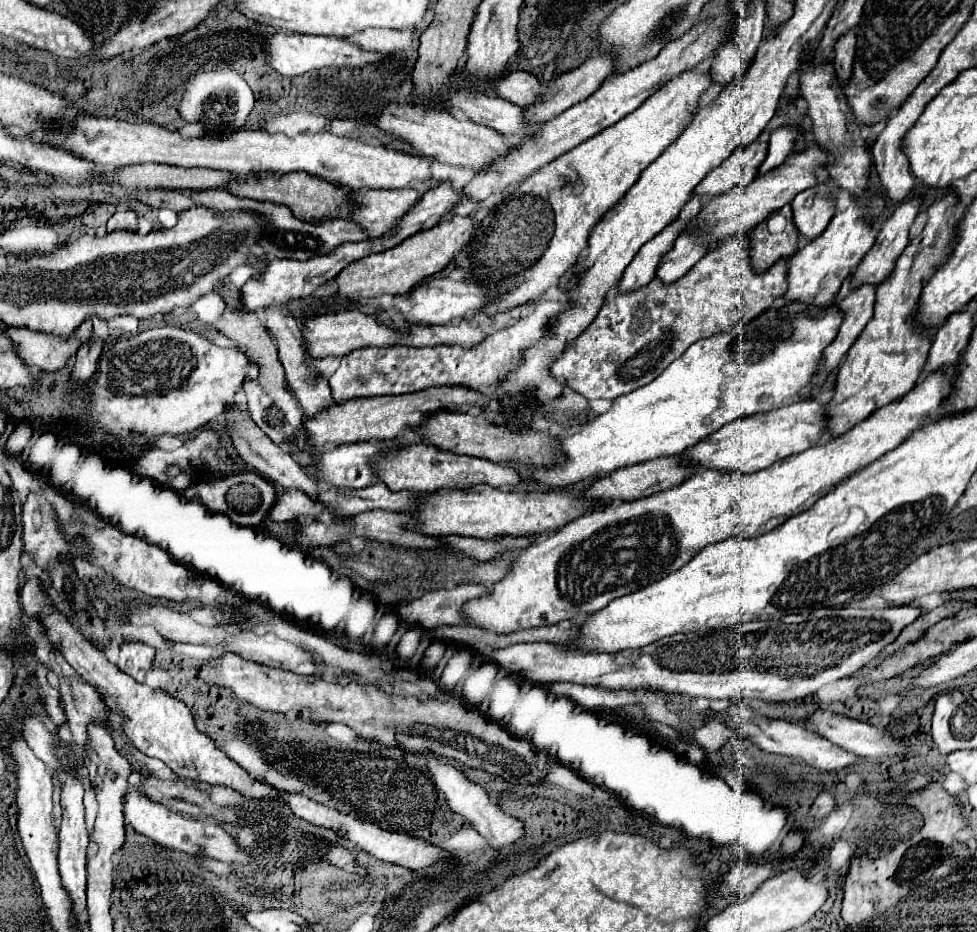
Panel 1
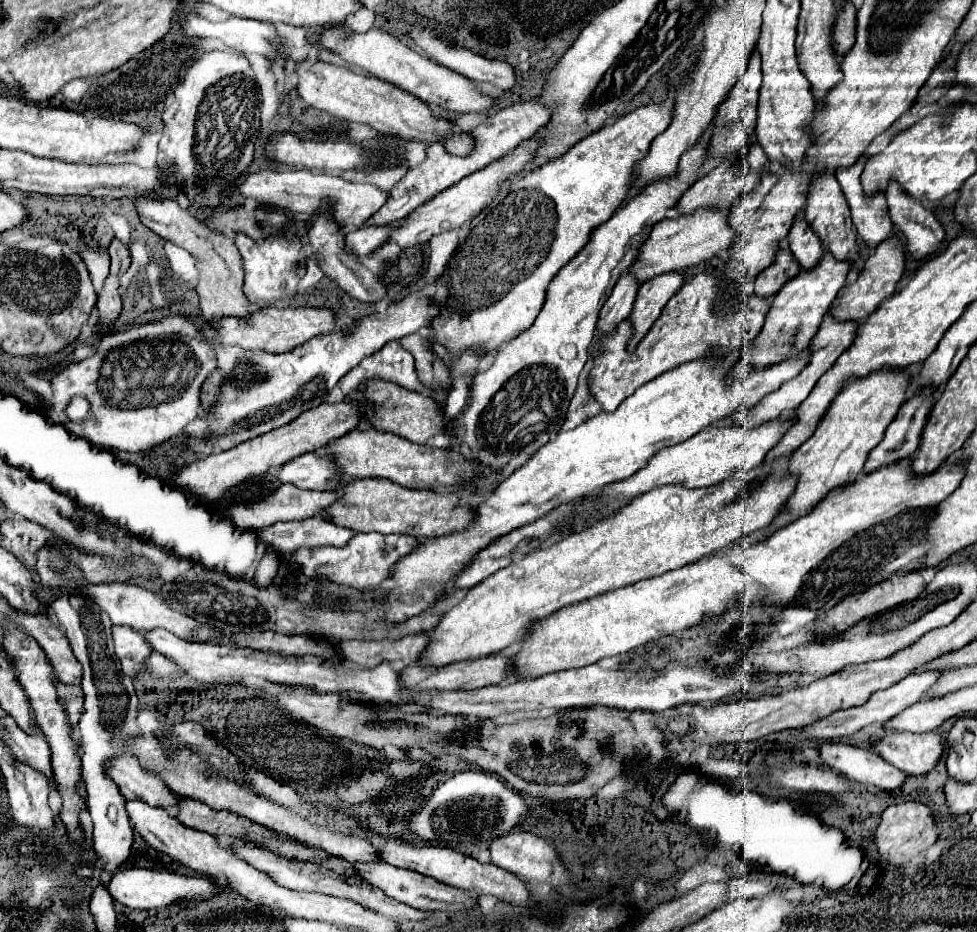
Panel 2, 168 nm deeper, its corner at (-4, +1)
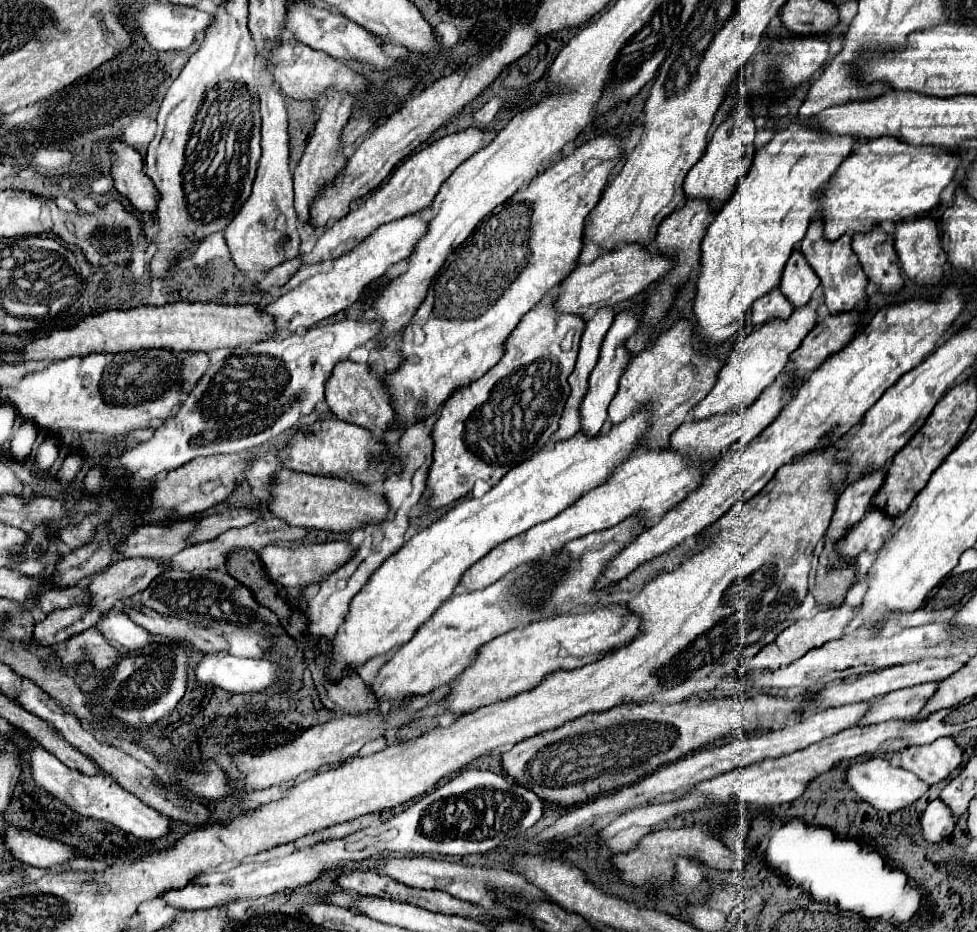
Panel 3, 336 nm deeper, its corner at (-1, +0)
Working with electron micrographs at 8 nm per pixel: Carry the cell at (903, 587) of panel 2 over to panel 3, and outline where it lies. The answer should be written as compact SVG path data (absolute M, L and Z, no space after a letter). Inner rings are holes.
M843 604L843 606L839 606L839 608L829 608L829 610L817 612L817 614L815 614L813 618L809 618L809 620L799 620L799 622L795 622L793 626L789 626L787 630L783 630L783 632L775 638L775 642L763 646L763 650L759 650L751 660L741 662L741 666L737 668L737 676L739 676L739 678L747 678L747 674L757 672L757 670L759 670L759 672L779 670L779 666L787 666L787 664L791 664L791 662L795 662L797 658L801 658L801 656L807 654L809 650L819 648L819 646L823 646L825 642L831 642L831 640L841 638L841 636L843 636L843 628L853 620L855 612L857 612L857 608L851 608L851 606Z

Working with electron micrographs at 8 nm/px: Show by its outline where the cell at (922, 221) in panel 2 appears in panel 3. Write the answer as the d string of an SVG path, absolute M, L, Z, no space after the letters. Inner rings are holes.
M915 218L909 222L897 222L895 224L895 250L899 254L899 266L903 268L905 276L913 280L917 286L931 288L937 286L943 278L943 264L947 260L939 234L937 234L937 224L931 218Z

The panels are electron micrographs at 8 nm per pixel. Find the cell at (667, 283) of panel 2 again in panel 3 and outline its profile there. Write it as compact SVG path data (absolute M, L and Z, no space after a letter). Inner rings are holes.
M641 294L635 296L635 306L633 310L625 310L621 314L615 316L615 322L611 326L611 330L605 334L605 340L603 340L603 346L601 346L601 354L599 354L599 362L597 366L593 368L591 376L589 376L589 388L587 388L587 394L581 402L581 430L585 436L597 436L599 430L603 428L605 420L607 420L607 406L609 402L613 400L615 392L617 392L617 382L623 374L623 370L627 368L627 362L629 362L629 352L625 348L625 340L635 334L635 330L639 330L639 318L641 318L641 312L637 308L637 304L641 302Z

